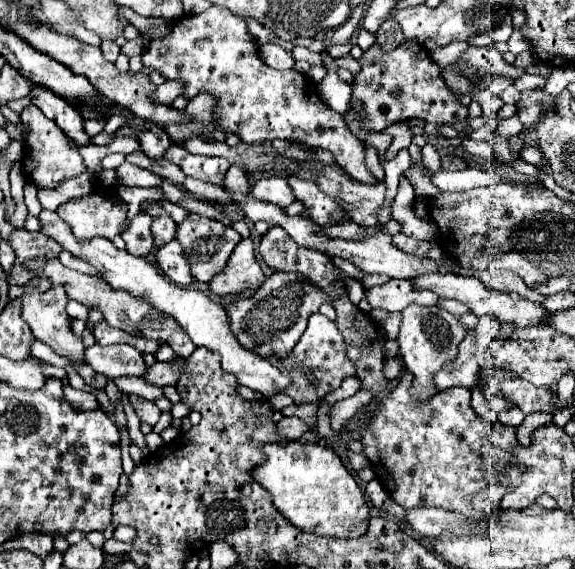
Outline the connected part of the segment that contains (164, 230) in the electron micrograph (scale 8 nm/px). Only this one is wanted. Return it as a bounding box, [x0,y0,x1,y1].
[141,202,177,246]

